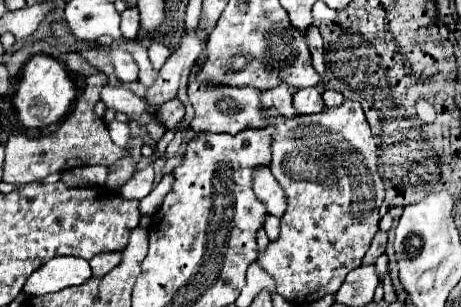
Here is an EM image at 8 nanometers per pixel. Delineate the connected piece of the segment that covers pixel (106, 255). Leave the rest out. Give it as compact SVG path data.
M122 250L120 252L100 252L90 260L92 276L102 278L106 272L110 272L118 262L122 260Z

